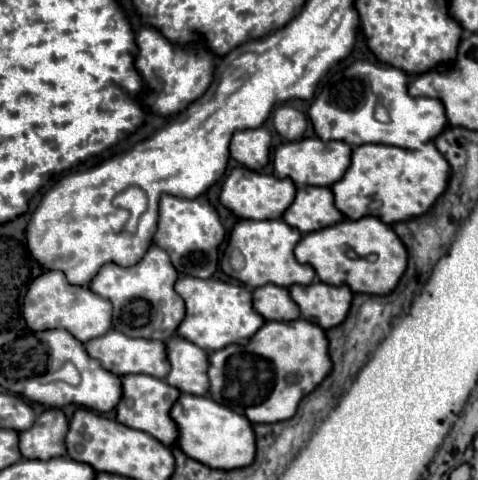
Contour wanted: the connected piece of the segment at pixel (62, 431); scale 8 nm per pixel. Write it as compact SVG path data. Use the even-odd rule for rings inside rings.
M44 410L32 428L20 432L20 454L26 460L50 460L64 456L64 436L68 432L68 420L62 410Z

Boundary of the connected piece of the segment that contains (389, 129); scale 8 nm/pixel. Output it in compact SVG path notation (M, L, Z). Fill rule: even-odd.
M354 62L348 66L344 72L340 72L330 84L326 84L320 94L314 98L308 116L312 120L312 126L320 140L342 140L350 146L360 146L360 144L392 144L400 148L416 148L428 140L434 140L446 126L446 116L444 116L444 106L440 100L428 100L428 98L412 98L406 92L406 72L392 68L392 66L376 66L370 62ZM382 100L382 106L388 110L390 122L378 122L374 118L376 106Z

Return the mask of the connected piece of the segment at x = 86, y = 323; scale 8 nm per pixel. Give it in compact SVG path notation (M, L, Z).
M46 270L30 284L28 296L24 296L24 320L28 328L34 332L64 328L76 340L88 342L110 330L110 324L112 324L110 318L112 318L112 304L102 296L96 296L88 286L68 284L64 272Z

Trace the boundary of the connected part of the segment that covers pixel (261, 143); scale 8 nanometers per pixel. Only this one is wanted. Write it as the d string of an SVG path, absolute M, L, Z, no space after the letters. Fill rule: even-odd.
M266 128L234 132L230 142L230 156L242 166L260 172L270 160L270 132Z

